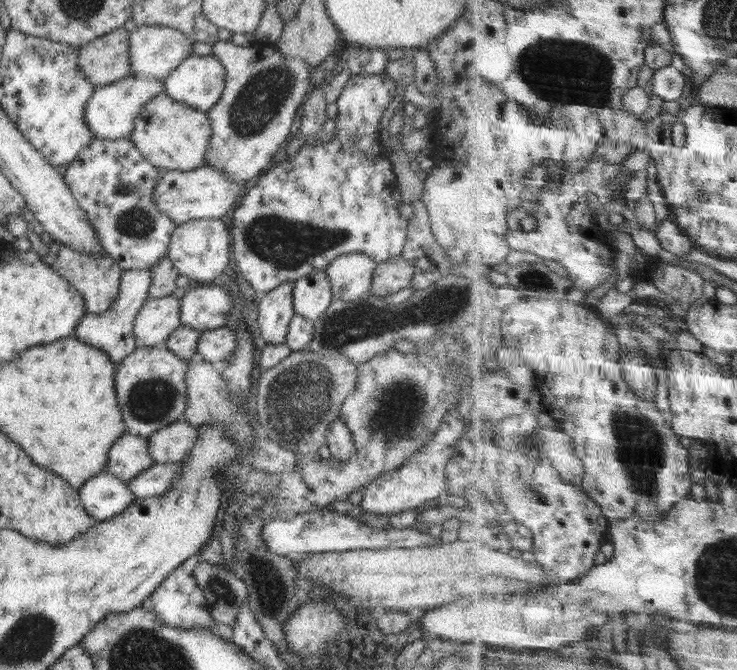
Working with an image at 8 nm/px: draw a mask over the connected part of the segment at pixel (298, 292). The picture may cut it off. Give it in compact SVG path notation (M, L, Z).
M314 270L293 283L294 313L316 321L328 310L334 298L325 270Z

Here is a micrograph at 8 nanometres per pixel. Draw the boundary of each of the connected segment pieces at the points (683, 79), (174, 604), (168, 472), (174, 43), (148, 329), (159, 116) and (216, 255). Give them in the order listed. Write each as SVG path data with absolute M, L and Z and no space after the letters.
M670 65L655 70L650 84L652 84L653 93L664 101L672 102L672 100L680 100L684 96L690 79L691 77L684 75L684 72Z
M206 546L200 548L194 556L185 560L175 571L172 571L162 584L149 596L152 601L153 611L165 625L170 628L195 629L205 628L215 632L216 620L214 620L207 609L206 599L202 590L196 585L193 571L198 563L198 558Z
M154 463L129 480L127 485L137 500L150 498L168 492L180 475L181 463Z
M154 24L141 26L129 36L129 61L131 74L151 76L152 78L165 79L185 58L192 56L194 42L186 38L179 30Z
M174 295L149 297L134 320L134 337L141 347L165 348L170 334L180 328L180 304Z
M166 93L150 97L134 119L134 130L126 137L142 156L161 170L189 171L205 164L211 126L206 112L177 102Z
M194 219L172 231L167 257L180 277L187 276L193 284L212 283L216 276L228 271L230 264L230 231L221 219Z

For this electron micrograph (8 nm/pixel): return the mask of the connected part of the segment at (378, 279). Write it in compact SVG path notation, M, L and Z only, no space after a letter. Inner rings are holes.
M403 254L378 263L372 275L371 292L375 299L385 298L402 288L410 287L417 268Z

